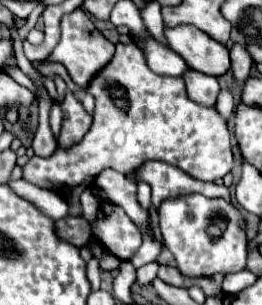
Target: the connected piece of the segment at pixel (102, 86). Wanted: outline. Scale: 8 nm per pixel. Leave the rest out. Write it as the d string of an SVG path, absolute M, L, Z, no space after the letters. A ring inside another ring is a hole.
M117 43L113 59L83 87L85 91L93 95L97 107L89 133L67 151L57 149L47 159L31 157L23 167L23 179L51 191L63 191L85 179L93 181L105 167L131 173L147 159L171 163L203 181L215 181L231 171L233 151L227 121L215 107L191 101L181 77L153 73L135 43Z

